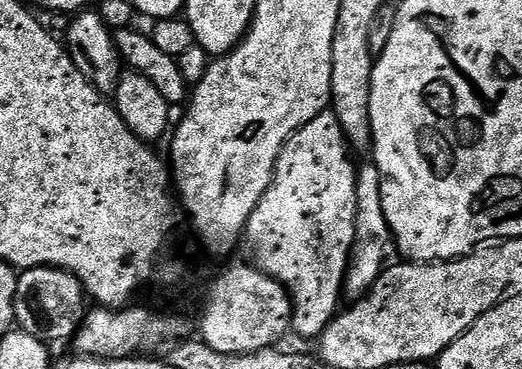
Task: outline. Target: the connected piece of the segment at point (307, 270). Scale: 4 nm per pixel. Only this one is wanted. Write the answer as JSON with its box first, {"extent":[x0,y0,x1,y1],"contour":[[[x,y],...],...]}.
{"extent":[246,112,356,339],"contour":[[[325,112],[314,116],[282,148],[270,188],[258,200],[258,208],[248,221],[246,242],[252,245],[251,257],[265,274],[280,282],[292,300],[292,325],[300,338],[319,339],[320,333],[332,323],[341,309],[344,276],[352,258],[352,245],[356,235],[356,172],[353,155],[345,139],[342,124],[336,115]]]}

